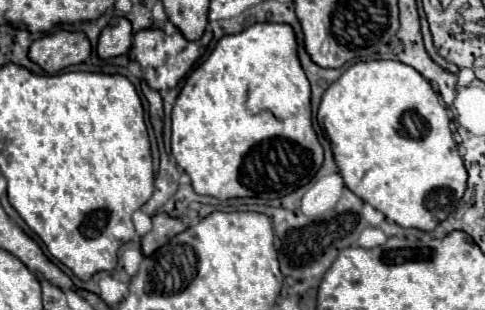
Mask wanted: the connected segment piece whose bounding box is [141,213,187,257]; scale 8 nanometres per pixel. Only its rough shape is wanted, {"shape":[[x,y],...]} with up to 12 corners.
{"shape":[[153,215],[153,229],[141,239],[149,257],[173,235],[185,231],[179,219]]}

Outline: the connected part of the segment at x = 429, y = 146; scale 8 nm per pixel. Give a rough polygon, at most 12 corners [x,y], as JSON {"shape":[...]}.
{"shape":[[399,61],[351,65],[317,115],[349,191],[433,231],[467,171]]}

